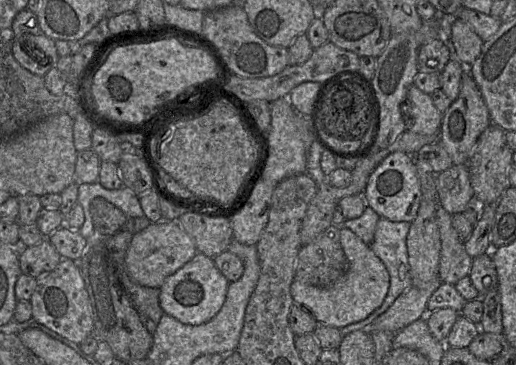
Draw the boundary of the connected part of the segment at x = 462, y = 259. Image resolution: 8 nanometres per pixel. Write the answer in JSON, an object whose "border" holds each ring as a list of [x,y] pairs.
{"border":[[[438,199],[438,206],[436,210],[436,222],[437,222],[438,229],[439,229],[439,234],[441,234],[441,231],[442,231],[442,243],[441,243],[441,251],[440,251],[440,259],[439,259],[438,278],[441,280],[441,282],[455,285],[463,277],[469,276],[473,258],[466,252],[464,242],[460,240],[457,232],[453,228],[452,217],[453,215],[446,212],[440,206],[439,199]]]}

